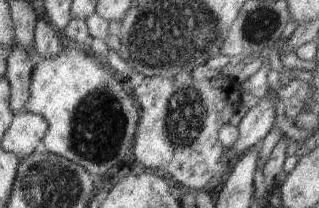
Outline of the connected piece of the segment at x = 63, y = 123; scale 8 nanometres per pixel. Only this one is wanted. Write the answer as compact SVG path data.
M66 47L54 56L50 58L42 58L38 64L33 65L33 71L31 72L31 83L29 84L29 99L26 103L26 111L31 113L37 113L44 117L45 121L48 122L48 131L43 139L42 149L49 151L56 156L61 156L62 158L71 159L73 163L79 163L83 169L87 169L87 173L90 173L97 181L101 181L101 178L105 180L108 175L107 171L111 167L118 167L122 164L123 158L127 153L133 155L133 147L135 147L135 132L137 131L137 124L139 121L139 112L140 110L133 105L133 100L129 95L123 90L119 78L116 77L116 74L110 70L108 66L105 66L103 63L99 62L98 59L91 55L88 50L73 49L73 47Z

